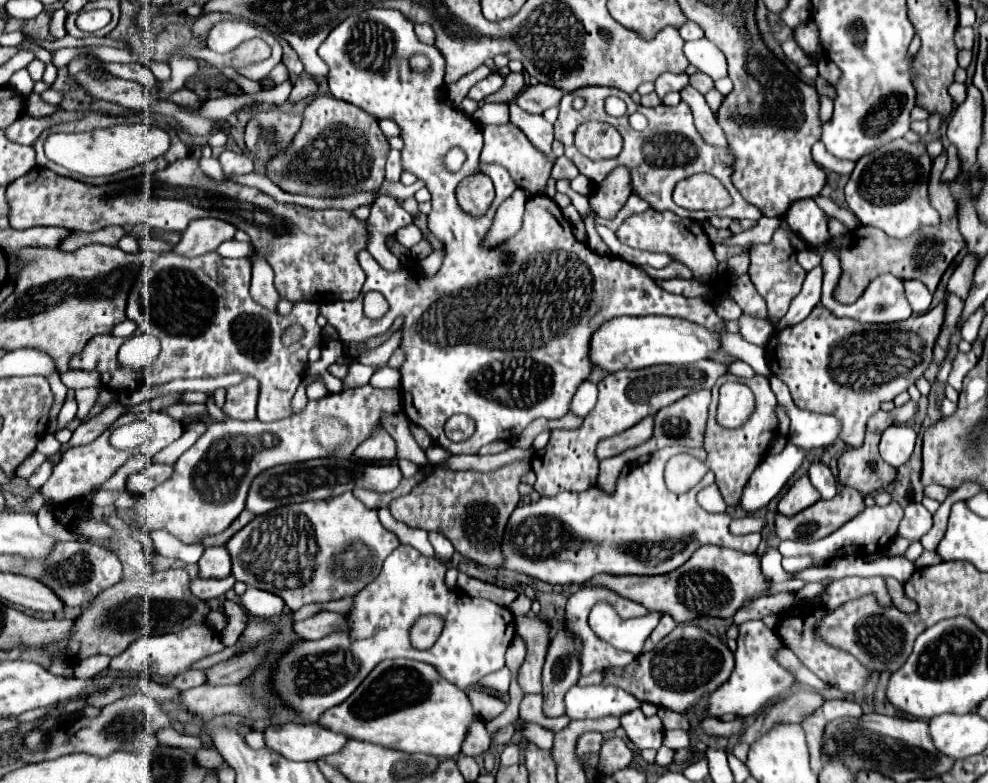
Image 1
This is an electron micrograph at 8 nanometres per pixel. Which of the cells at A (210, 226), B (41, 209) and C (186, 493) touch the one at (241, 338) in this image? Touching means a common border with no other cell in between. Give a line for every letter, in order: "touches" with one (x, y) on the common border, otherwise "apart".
A: touches (190, 258)
B: touches (307, 300)
C: touches (271, 421)

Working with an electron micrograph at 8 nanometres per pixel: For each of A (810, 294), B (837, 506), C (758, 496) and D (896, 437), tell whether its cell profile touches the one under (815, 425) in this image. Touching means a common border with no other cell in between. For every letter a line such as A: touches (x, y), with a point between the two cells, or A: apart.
A: apart
B: apart
C: touches (797, 445)
D: apart

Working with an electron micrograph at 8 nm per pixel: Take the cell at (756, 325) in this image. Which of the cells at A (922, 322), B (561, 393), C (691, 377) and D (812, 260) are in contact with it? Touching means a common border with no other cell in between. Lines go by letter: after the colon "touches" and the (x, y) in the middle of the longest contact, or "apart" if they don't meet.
A: touches (769, 339)
B: touches (750, 342)
C: apart
D: apart

